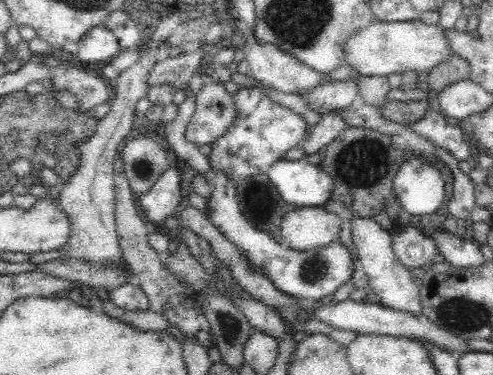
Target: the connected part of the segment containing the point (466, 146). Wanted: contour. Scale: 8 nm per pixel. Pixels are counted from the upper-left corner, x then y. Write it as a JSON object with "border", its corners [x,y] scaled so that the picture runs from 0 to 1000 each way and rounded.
{"border":[[[868,256],[866,264],[872,275],[866,304],[826,339],[878,387],[911,403],[931,429],[945,427],[957,403],[957,389],[935,339],[907,331],[888,256]]]}

